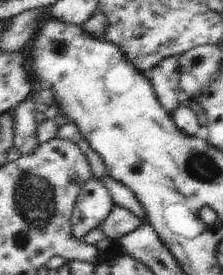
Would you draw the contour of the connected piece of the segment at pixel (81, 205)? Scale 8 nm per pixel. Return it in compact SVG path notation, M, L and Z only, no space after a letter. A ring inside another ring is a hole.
M90 178L84 186L82 192L76 200L74 206L74 214L72 214L72 234L82 240L86 234L90 234L94 228L98 228L102 224L102 220L106 220L106 216L110 214L110 210L116 204L112 202L108 190L104 188L102 180L98 178Z

